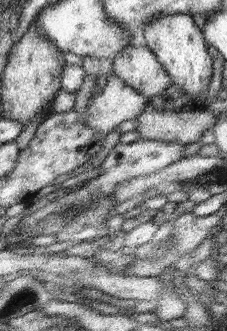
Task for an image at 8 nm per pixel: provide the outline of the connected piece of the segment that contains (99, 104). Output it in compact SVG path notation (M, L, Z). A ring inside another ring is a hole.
M114 73L106 78L107 83L101 93L88 102L83 121L89 128L103 135L107 135L123 121L135 120L149 104L149 99Z

